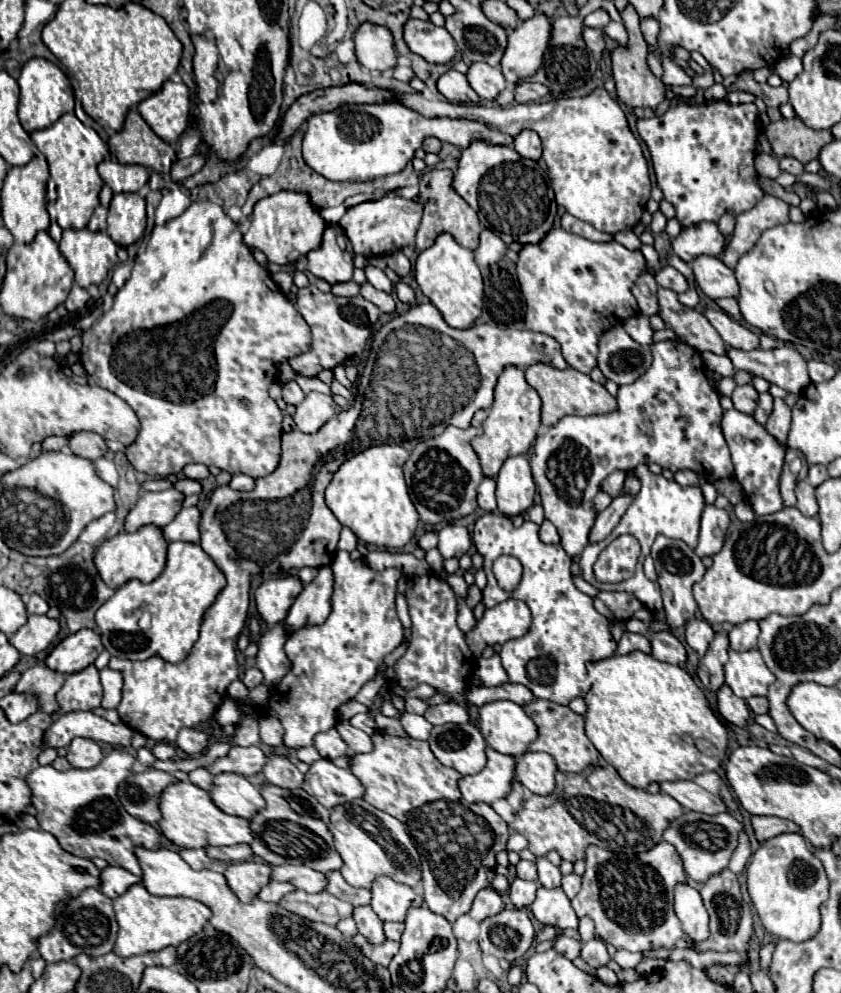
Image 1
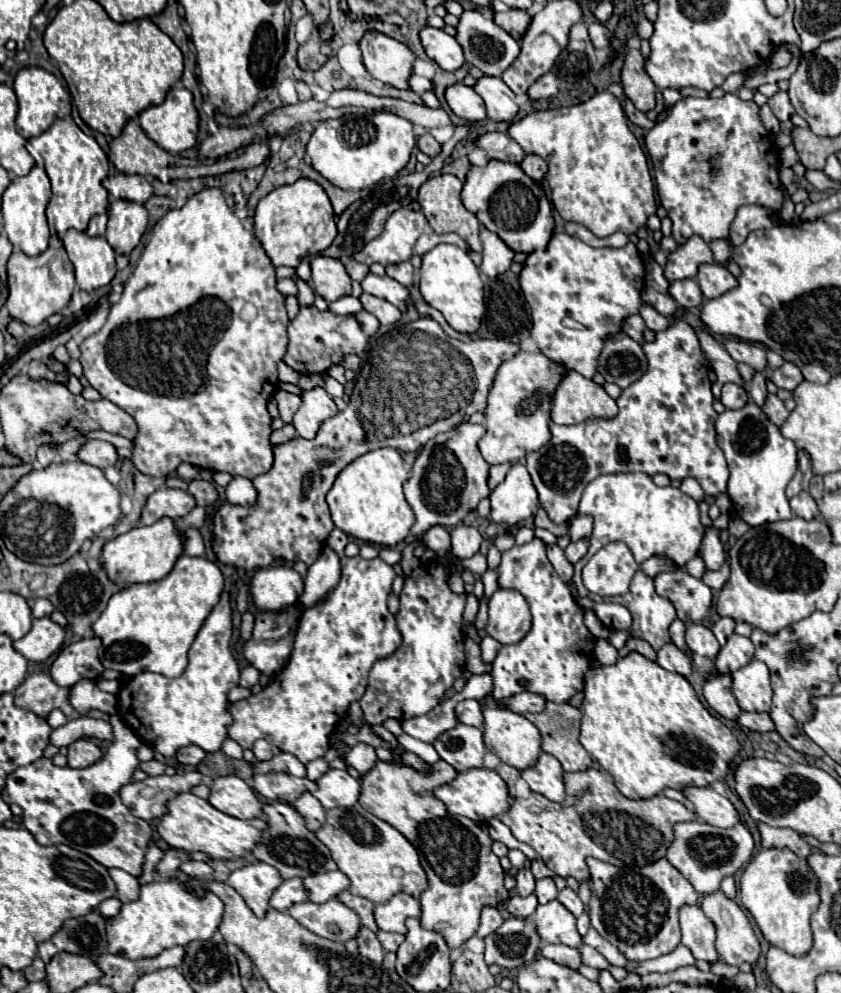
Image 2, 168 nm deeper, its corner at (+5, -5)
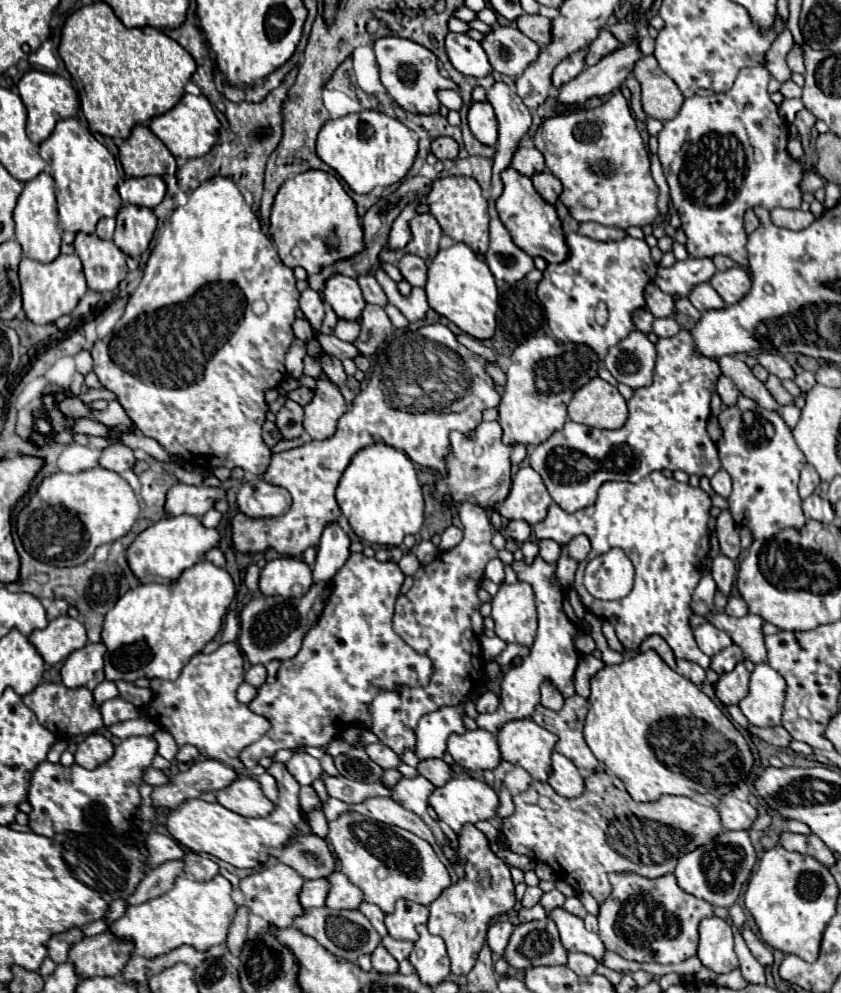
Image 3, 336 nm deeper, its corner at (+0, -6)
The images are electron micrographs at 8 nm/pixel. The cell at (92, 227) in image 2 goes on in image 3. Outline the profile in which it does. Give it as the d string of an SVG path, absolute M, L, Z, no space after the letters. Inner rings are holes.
M101 218L96 226L95 234L103 240L111 240L115 230L115 218Z

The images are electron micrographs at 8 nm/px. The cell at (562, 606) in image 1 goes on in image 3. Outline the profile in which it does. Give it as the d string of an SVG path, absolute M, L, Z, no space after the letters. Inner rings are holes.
M537 556L533 562L517 560L511 566L513 566L513 572L517 574L517 580L531 584L531 588L537 596L539 628L537 628L535 642L531 644L529 656L521 658L521 664L511 666L507 672L503 672L499 708L493 714L479 714L475 718L477 726L491 732L491 734L495 734L509 720L529 718L531 710L539 702L539 688L543 682L551 682L551 686L559 688L563 698L573 696L575 694L573 674L575 674L577 662L581 658L579 650L575 648L575 638L581 634L581 620L575 616L565 590L557 582L555 562L545 562L541 556Z

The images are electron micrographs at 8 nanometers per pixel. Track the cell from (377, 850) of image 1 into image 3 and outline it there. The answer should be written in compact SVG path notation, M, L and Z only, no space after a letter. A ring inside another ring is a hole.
M349 810L329 822L329 840L341 860L341 870L363 890L363 900L377 904L385 914L395 908L399 898L427 906L451 886L449 870L433 846L399 826L389 826Z

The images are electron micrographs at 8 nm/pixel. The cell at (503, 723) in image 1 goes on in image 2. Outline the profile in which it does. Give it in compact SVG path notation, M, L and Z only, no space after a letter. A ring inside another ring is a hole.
M486 707L484 709L484 743L486 743L488 751L492 751L502 763L512 765L520 771L532 767L536 763L538 755L542 753L542 747L540 747L542 735L536 729L536 725L530 723L520 713L498 709L498 707Z

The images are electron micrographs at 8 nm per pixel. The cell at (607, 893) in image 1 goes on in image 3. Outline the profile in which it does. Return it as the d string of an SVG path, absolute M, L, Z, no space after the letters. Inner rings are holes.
M613 872L607 878L613 890L599 906L599 938L607 950L617 952L625 960L659 964L679 964L695 956L697 926L703 918L713 916L709 902L681 890L673 874L643 878L631 872Z

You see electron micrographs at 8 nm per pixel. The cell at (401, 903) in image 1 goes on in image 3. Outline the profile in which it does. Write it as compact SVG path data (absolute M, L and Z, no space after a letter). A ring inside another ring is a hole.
M401 898L401 900L397 900L395 912L385 916L385 926L387 926L387 930L393 938L415 942L419 938L415 926L417 924L427 924L427 918L429 918L429 908L427 906Z

